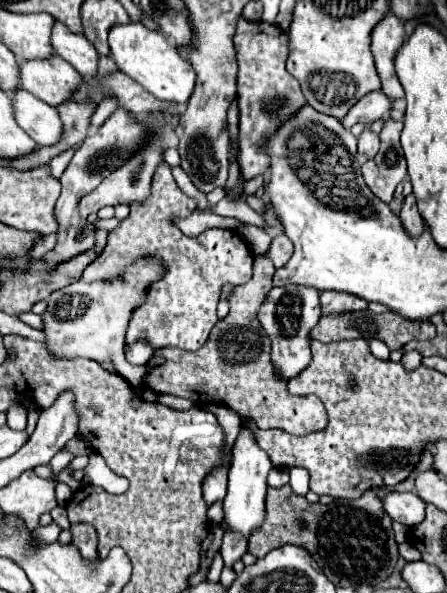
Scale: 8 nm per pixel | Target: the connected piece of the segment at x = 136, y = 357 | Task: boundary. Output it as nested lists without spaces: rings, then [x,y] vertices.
[[[146,342],[130,344],[130,346],[126,348],[126,360],[128,360],[130,364],[134,364],[134,366],[146,366],[154,350],[156,350],[156,348],[150,346],[150,344],[146,344]]]

